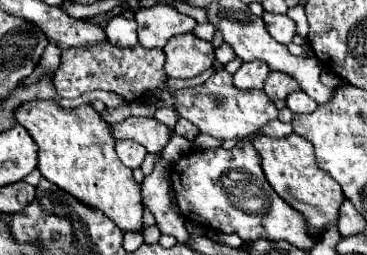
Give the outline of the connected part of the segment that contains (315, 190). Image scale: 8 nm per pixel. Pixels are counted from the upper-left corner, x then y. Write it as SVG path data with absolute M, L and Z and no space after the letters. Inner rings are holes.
M290 133L284 139L256 135L252 139L252 145L262 157L262 169L266 173L268 183L280 197L284 197L284 201L288 201L294 209L304 213L312 235L322 235L326 225L336 225L336 213L344 201L344 195L340 185L328 173L316 167L314 147L310 141L296 133Z

